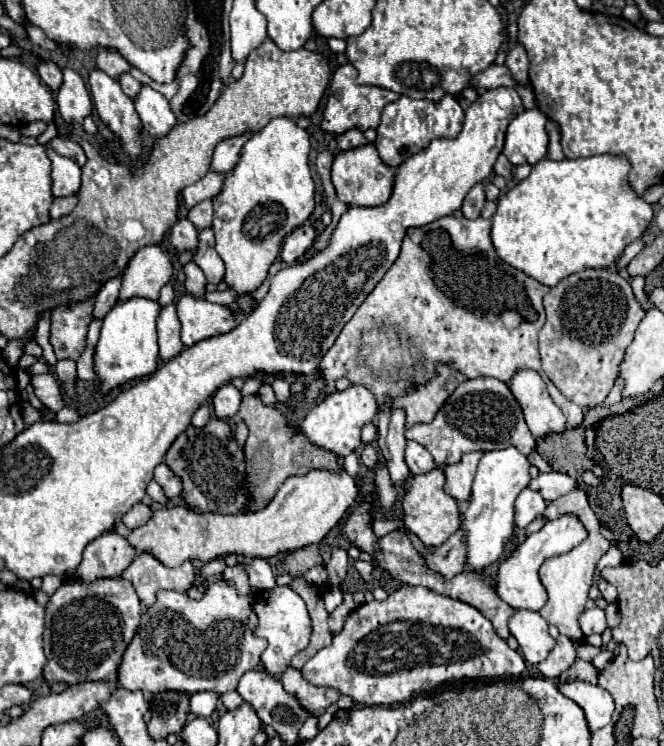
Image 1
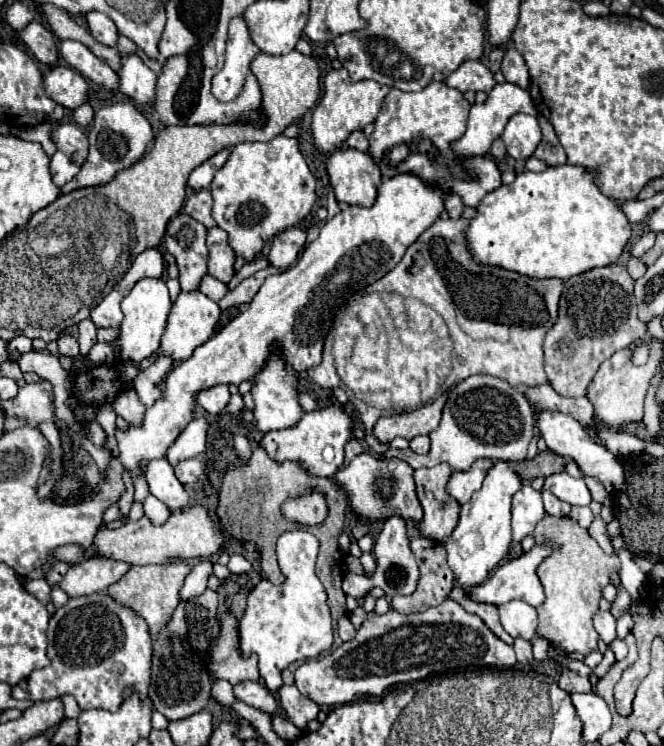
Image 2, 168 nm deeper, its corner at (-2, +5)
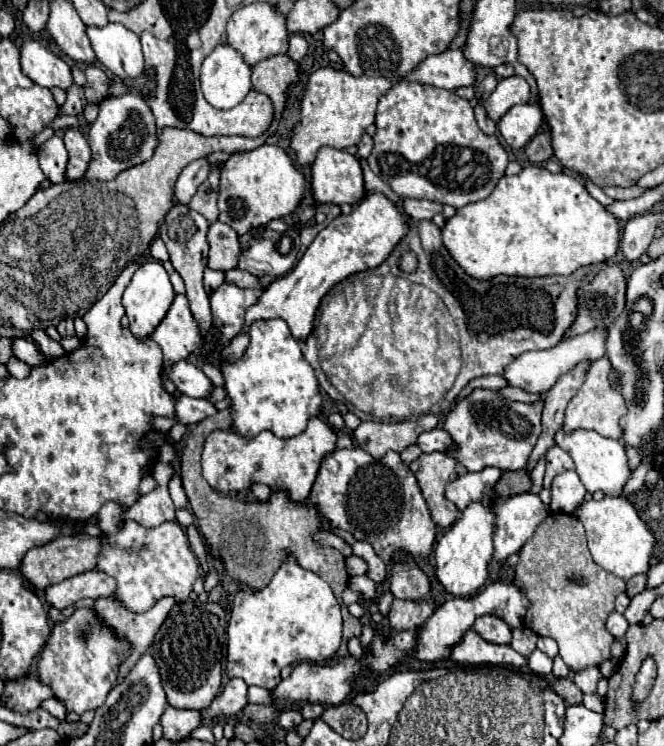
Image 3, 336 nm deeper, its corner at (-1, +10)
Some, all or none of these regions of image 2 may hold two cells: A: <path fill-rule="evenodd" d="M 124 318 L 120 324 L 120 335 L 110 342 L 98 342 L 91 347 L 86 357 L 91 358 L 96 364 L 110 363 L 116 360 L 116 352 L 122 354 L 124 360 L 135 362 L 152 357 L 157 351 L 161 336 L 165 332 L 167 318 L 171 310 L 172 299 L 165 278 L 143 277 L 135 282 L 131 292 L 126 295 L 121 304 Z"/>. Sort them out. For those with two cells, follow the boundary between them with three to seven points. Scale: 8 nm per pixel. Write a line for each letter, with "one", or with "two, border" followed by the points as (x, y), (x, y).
A: one

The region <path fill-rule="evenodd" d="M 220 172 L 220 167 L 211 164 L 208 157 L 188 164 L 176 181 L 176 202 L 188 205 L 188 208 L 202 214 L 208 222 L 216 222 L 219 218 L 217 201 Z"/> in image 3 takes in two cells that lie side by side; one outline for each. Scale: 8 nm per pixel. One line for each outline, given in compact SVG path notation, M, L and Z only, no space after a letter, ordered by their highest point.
M208 157L194 160L182 169L174 188L176 202L187 205L187 202L196 194L200 184L207 180L210 171L213 169L215 169L215 165L211 164Z
M215 167L215 169L210 171L207 180L200 184L196 194L187 202L188 208L202 214L210 223L216 222L219 218L217 201L220 172L220 167Z

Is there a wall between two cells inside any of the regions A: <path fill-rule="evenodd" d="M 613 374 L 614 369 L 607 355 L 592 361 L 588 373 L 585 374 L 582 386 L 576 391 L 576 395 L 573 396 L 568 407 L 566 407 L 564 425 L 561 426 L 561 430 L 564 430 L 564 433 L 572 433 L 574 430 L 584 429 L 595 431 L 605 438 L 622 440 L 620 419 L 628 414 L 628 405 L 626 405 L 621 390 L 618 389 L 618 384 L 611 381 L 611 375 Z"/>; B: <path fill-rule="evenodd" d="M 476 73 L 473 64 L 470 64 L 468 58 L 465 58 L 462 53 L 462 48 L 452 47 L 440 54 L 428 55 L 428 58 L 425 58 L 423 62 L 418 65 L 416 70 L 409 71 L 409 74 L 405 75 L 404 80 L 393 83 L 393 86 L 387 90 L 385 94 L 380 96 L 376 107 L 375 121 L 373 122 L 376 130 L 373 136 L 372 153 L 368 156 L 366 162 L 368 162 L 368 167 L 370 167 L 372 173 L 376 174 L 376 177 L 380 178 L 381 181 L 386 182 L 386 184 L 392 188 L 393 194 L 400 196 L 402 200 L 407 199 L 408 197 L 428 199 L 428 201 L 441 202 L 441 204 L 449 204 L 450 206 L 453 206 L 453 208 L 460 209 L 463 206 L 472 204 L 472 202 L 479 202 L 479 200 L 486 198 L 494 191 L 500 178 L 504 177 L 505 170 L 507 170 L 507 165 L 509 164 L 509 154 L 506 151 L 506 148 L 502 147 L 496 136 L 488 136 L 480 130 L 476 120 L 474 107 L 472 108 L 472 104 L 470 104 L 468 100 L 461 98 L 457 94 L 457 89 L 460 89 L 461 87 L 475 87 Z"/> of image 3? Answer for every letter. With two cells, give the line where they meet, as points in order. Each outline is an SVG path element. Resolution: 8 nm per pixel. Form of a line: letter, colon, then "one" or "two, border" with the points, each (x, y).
A: one
B: two, border (404, 80), (419, 81), (422, 84), (435, 85), (456, 91)

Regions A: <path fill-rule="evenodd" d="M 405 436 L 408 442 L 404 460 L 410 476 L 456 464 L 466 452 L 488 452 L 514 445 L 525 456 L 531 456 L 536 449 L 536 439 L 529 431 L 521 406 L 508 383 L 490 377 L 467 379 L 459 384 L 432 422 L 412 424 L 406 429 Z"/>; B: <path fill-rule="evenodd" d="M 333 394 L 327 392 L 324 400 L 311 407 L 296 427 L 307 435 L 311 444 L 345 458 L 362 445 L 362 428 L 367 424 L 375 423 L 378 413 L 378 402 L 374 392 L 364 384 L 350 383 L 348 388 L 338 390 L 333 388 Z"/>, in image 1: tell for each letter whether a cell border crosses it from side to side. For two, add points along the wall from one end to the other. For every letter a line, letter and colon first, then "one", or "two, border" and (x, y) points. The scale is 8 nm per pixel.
A: two, border (408, 440), (414, 439), (418, 441), (432, 456), (436, 466)
B: one

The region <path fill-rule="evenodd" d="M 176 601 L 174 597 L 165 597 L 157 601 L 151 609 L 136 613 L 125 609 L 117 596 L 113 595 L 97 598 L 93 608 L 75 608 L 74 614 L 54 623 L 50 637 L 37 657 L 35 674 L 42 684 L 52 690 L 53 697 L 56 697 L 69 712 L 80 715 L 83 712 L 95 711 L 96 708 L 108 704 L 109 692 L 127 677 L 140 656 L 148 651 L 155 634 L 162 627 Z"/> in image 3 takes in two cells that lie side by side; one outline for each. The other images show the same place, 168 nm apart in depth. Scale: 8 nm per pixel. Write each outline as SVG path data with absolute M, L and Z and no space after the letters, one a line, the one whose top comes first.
M115 595L96 599L94 602L94 610L96 610L97 614L104 620L105 625L116 629L117 634L123 638L127 638L130 643L132 643L132 655L129 655L129 658L125 659L120 666L117 683L122 682L124 677L127 677L127 674L133 669L134 664L140 659L140 656L148 651L154 641L155 634L157 634L160 627L162 627L164 620L166 620L166 617L176 601L174 597L165 597L157 601L151 609L145 610L143 613L136 613L132 610L125 609L121 601L119 601Z
M75 608L74 614L54 623L50 637L38 655L35 674L52 690L69 712L82 714L108 704L107 696L115 688L120 666L132 655L132 643L105 625L93 608Z

